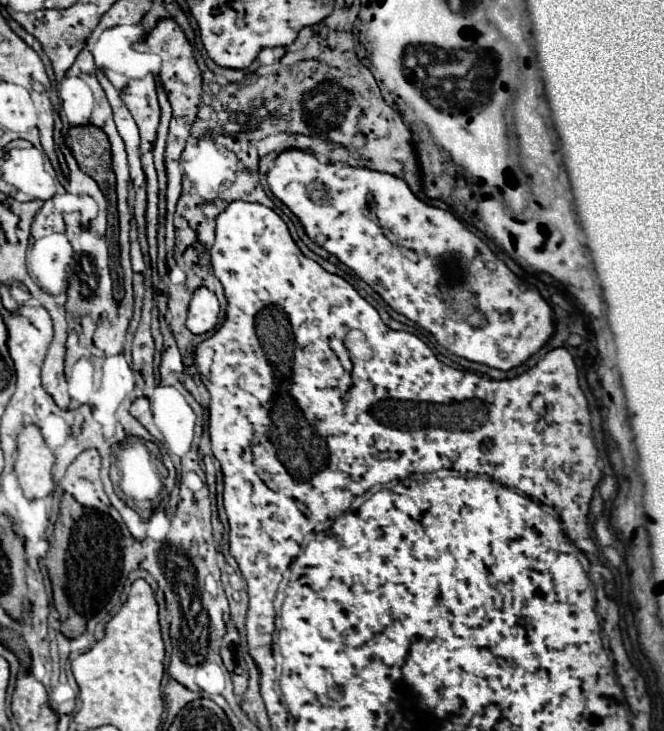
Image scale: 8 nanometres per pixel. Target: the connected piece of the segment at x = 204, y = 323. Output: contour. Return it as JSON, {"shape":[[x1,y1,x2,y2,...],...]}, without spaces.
{"shape":[[201,286,193,292,193,300,189,304,189,316,187,316,187,328,193,334,205,334,215,328,219,320,219,302,217,296]]}

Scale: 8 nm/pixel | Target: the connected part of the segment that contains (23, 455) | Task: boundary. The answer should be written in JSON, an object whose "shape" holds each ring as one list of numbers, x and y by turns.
{"shape":[[25,426,17,440,15,472,25,498,45,498,55,490,51,480,51,468,55,462,53,452,47,448,37,426]]}

